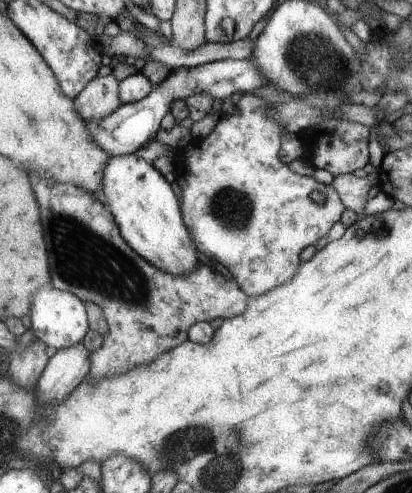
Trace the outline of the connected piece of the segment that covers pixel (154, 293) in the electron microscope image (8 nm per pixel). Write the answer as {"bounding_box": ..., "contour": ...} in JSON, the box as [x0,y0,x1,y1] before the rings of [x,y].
{"bounding_box":[25,170,250,381],"contour":[[[25,170],[32,178],[32,184],[36,184],[40,208],[44,208],[44,228],[48,228],[52,256],[51,285],[56,290],[80,297],[84,302],[93,302],[102,309],[107,320],[108,332],[103,336],[103,344],[98,350],[91,352],[91,371],[87,374],[87,380],[94,378],[100,381],[132,371],[136,367],[148,366],[164,352],[170,352],[172,348],[184,344],[188,340],[187,332],[194,324],[202,321],[212,322],[214,318],[234,318],[246,312],[250,297],[234,279],[225,278],[203,263],[196,268],[196,272],[182,276],[174,276],[156,268],[124,240],[111,209],[101,198],[85,188],[78,188],[76,184],[60,184],[54,178],[46,178],[32,170]]]}

